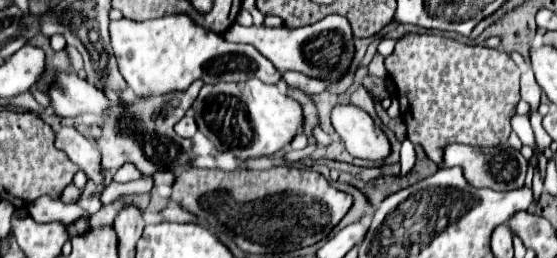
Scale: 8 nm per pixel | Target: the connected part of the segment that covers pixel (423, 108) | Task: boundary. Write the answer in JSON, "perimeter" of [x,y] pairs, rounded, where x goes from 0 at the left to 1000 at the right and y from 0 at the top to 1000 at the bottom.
{"perimeter":[[[729,136],[711,167],[711,190],[693,221],[693,267],[711,329],[718,430],[732,492],[732,539],[743,562],[758,562],[765,601],[794,632],[794,585],[808,554],[890,570],[912,547],[916,461],[926,399],[934,391],[934,267],[901,190],[880,190],[865,174],[837,174],[794,136]]]}

